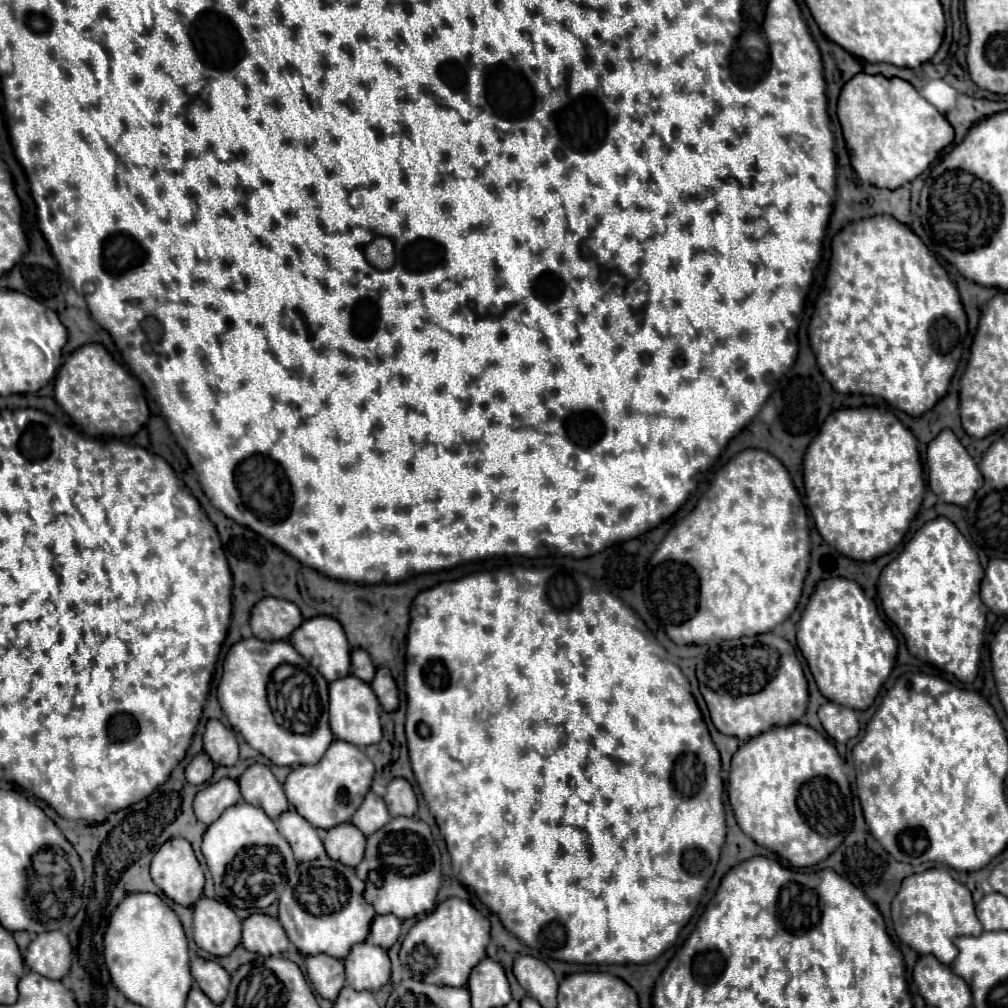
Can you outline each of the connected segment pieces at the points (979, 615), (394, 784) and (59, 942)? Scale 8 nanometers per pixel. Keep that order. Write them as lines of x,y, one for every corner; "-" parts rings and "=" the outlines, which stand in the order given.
940,516
926,522
904,546
900,556
884,566
878,578
878,596
882,608
904,634
910,654
922,662
942,668
948,674
954,674
960,682
974,682
978,674
980,644
986,626
986,606
980,600
982,572
984,570
976,550
966,542
962,532
948,518
=
394,778
388,788
386,788
386,796
384,802
388,806
388,812
392,812
390,816
414,816
418,802
416,802
416,794
412,790
412,786
404,780
404,778
=
60,930
38,934
24,954
24,964
30,970
52,980
60,980
62,976
66,976
70,970
70,962
72,948
68,938

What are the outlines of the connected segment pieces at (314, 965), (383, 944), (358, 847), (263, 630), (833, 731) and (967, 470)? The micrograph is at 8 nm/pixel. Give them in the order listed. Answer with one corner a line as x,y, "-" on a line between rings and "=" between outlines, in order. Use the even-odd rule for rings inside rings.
328,954
306,956
306,972
314,990
326,1000
334,1000
344,986
342,960
336,960
=
378,914
370,924
368,940
380,948
390,948
400,936
402,922
394,914
=
346,822
326,830
324,846
332,860
342,862
346,866
358,866
364,856
366,838
358,828
354,828
354,824
=
266,596
250,610
250,628
260,640
286,640
298,624
302,624
298,606
284,598
=
826,702
824,706
820,706
818,718
820,718
824,730
828,732
828,736
836,742
848,742
860,730
856,712
852,708
840,706
836,702
=
942,430
930,444
928,444
928,476
930,476
930,488
932,492
950,504
966,506
972,498
974,492
982,486
982,474
972,460
972,456
966,452
966,448
960,444
956,434
952,430

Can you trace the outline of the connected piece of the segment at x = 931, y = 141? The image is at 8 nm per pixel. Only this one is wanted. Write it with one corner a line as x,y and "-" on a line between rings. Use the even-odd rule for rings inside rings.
864,72
856,74
842,86
836,112
846,140
846,148
850,152
852,168
856,170
860,180
878,188
894,190
904,182
912,182
954,140
954,130
950,128
950,122
930,102
926,102
910,82
898,76
886,78
880,74
876,76

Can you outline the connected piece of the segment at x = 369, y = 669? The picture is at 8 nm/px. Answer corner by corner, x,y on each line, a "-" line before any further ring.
354,648
352,654
350,654
350,660
352,660
352,674
358,676
360,680
366,680
370,682
374,678
374,672
376,672
376,666
372,664
372,658
366,650
362,648

